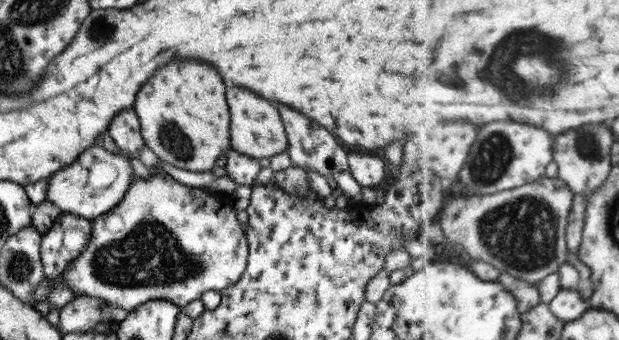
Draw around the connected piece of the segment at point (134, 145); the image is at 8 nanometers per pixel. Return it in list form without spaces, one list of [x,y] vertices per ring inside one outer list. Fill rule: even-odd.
[[[134,109],[122,110],[116,117],[113,117],[107,133],[120,151],[129,156],[135,155],[145,146],[139,119]]]

